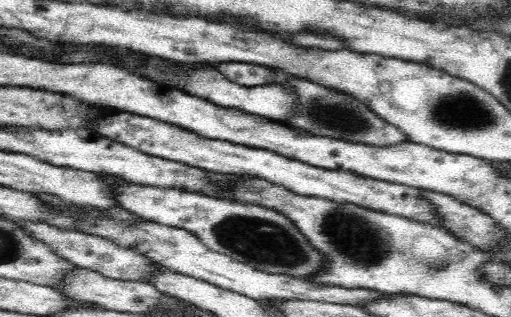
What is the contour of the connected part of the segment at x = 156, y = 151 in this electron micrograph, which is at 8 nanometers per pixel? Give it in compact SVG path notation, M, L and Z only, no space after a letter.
M104 109L104 112L101 113L95 133L161 159L179 161L185 165L192 165L209 172L256 177L269 181L272 185L287 189L299 197L317 197L339 204L349 203L363 209L388 213L427 224L433 228L446 230L444 219L438 213L438 207L425 198L423 191L412 186L358 176L351 172L313 167L267 149L255 149L245 145L237 145L231 141L201 137L201 134L192 133L187 129L163 121L128 112L112 111L111 109Z

